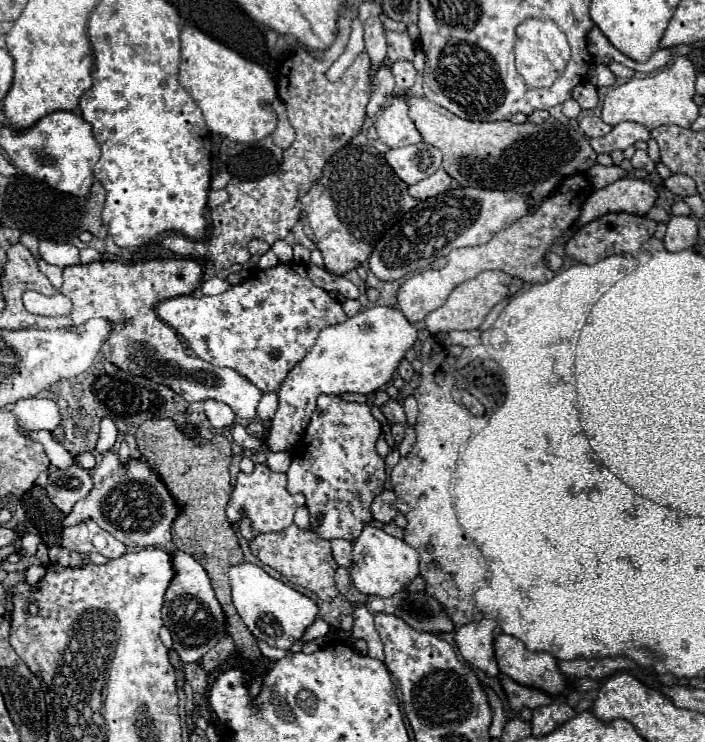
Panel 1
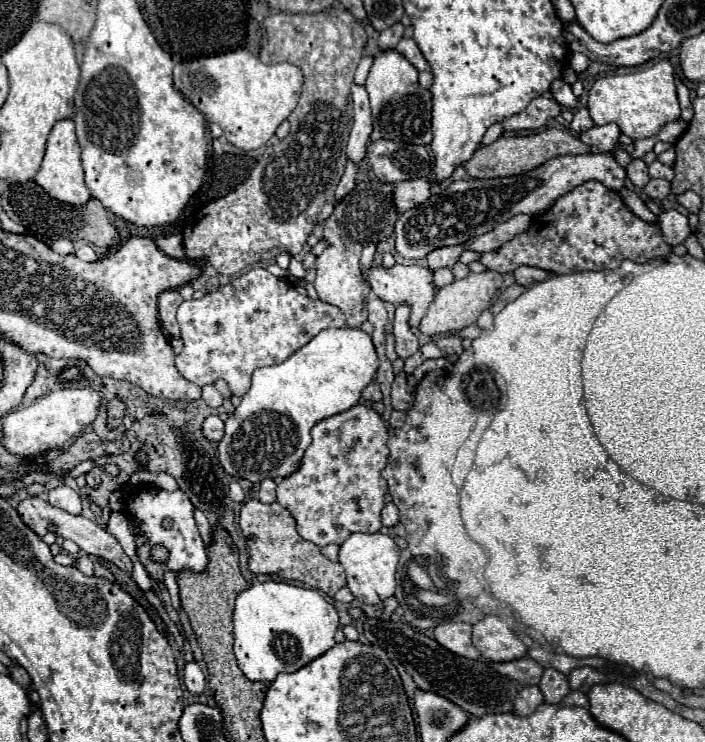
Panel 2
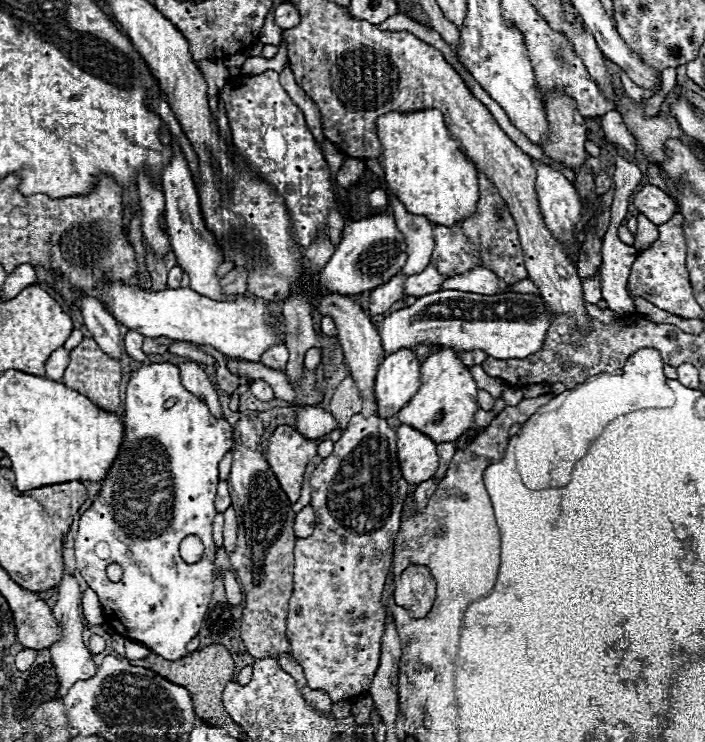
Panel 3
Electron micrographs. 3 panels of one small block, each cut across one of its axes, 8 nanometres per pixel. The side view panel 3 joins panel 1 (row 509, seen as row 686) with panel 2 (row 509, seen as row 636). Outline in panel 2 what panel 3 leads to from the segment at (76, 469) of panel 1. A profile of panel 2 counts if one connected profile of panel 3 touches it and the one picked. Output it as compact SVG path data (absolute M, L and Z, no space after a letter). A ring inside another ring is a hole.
M60 484L56 488L52 488L48 492L48 502L54 506L54 508L60 508L64 512L70 512L70 514L80 514L82 512L82 500L80 500L80 494L66 486L66 484Z

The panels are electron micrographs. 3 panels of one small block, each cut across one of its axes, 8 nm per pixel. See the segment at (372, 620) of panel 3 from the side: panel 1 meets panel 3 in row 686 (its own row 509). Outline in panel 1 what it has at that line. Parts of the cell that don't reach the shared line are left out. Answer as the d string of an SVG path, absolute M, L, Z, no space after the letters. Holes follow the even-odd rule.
M318 396L316 410L310 418L304 438L292 454L292 464L286 472L288 492L302 492L312 514L312 530L326 540L346 538L356 540L362 526L372 522L370 504L384 490L384 460L376 452L380 422L370 414L368 404L344 402L338 396Z

